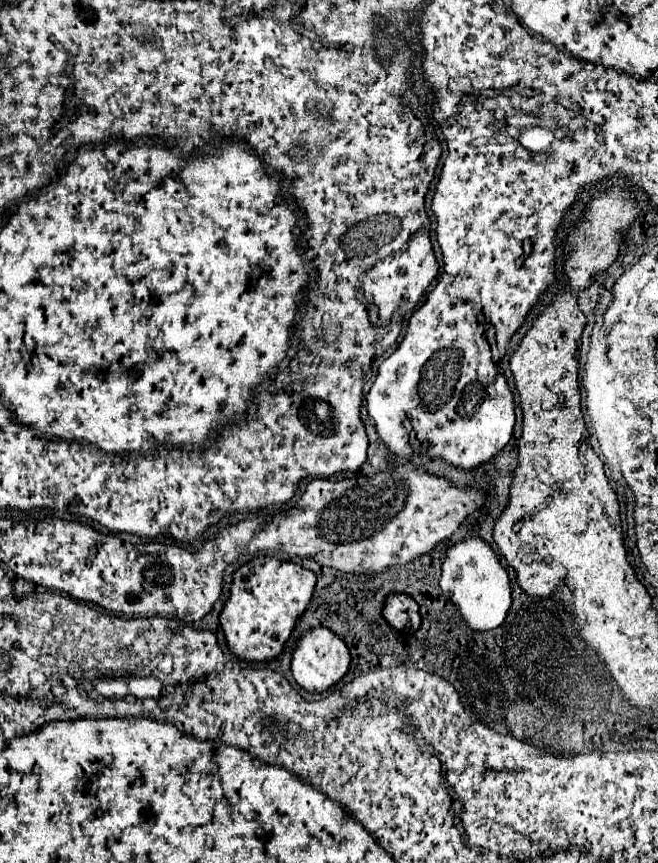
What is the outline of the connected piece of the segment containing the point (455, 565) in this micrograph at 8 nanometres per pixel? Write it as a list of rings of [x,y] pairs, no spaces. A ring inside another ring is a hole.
[[[471,537],[451,545],[445,553],[441,571],[443,573],[439,583],[443,595],[459,607],[459,613],[463,615],[463,619],[471,629],[489,631],[505,621],[505,615],[511,607],[509,575],[487,541],[483,541],[481,537]]]

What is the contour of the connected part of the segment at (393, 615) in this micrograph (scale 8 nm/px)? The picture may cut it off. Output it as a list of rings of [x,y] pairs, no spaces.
[[[391,593],[385,599],[383,617],[387,619],[387,623],[391,627],[395,627],[397,631],[401,631],[405,635],[415,633],[421,625],[419,605],[413,601],[411,595],[405,595],[405,593]]]

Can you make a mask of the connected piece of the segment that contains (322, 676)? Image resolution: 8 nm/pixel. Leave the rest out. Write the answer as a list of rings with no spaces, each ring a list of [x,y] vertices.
[[[313,627],[305,635],[301,635],[295,641],[295,649],[291,653],[291,671],[295,681],[305,689],[305,691],[315,691],[323,693],[331,685],[335,685],[349,669],[351,655],[347,645],[327,627]]]

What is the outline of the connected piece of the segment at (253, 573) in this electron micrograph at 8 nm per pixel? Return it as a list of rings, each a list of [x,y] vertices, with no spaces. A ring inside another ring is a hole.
[[[255,557],[233,573],[229,599],[219,615],[229,649],[247,661],[277,657],[289,639],[299,615],[309,607],[315,587],[313,571],[275,557]]]

